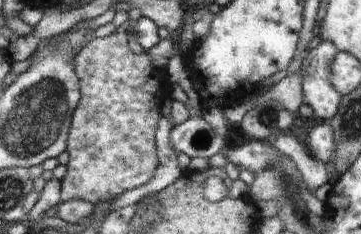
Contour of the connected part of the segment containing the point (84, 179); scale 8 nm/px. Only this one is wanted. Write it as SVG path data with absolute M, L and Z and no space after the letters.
M124 25L115 28L111 35L96 37L92 40L93 43L85 43L80 49L81 55L76 55L74 58L74 63L77 63L76 74L81 75L80 91L85 91L85 99L80 99L81 107L76 107L77 115L73 115L72 117L73 135L68 135L67 153L69 153L69 162L66 164L66 175L60 180L61 190L59 204L65 203L65 201L71 199L83 199L83 201L87 201L93 205L94 211L99 211L99 209L101 209L101 203L109 202L111 199L123 195L123 193L129 191L129 189L141 187L141 185L145 185L145 183L153 177L155 169L157 169L159 165L157 153L155 153L155 129L157 129L157 123L159 123L159 119L161 119L161 105L163 105L165 97L167 97L169 91L171 91L171 81L170 77L165 75L165 69L157 69L157 67L151 63L149 52L144 51L137 55L136 52L128 46L128 31L125 29Z

